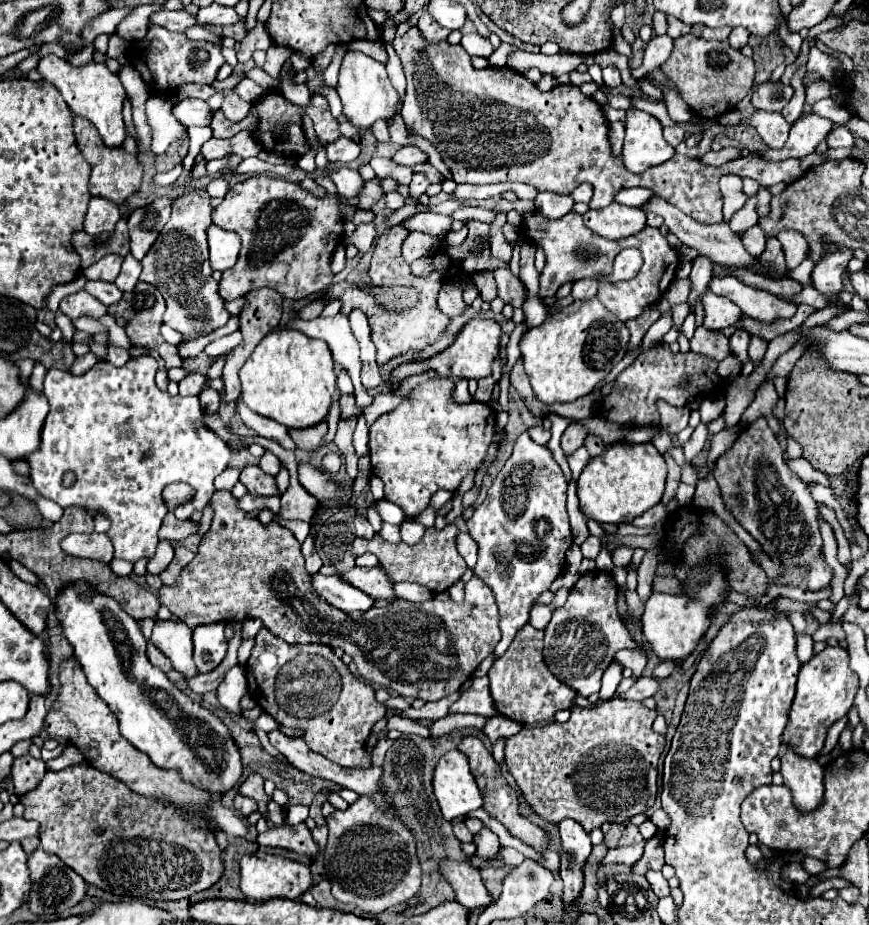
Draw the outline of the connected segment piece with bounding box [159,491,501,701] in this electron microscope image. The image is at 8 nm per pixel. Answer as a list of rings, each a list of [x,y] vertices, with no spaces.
[[[217,491],[211,499],[211,507],[213,523],[209,533],[201,539],[195,559],[183,567],[175,585],[163,585],[159,589],[161,605],[175,613],[191,629],[219,621],[229,623],[259,617],[271,633],[285,639],[287,643],[323,643],[341,647],[353,657],[353,663],[357,665],[357,671],[363,679],[387,687],[401,697],[419,697],[425,701],[439,701],[449,693],[455,693],[471,677],[475,667],[493,653],[497,641],[501,639],[495,597],[491,597],[491,589],[487,589],[487,585],[483,585],[483,581],[477,577],[465,585],[463,603],[455,603],[451,599],[429,599],[425,603],[399,599],[385,609],[369,609],[353,623],[347,613],[335,609],[323,597],[319,597],[315,589],[311,589],[311,575],[305,571],[301,545],[289,529],[275,521],[261,525],[257,519],[249,519],[245,511],[237,507],[237,499],[231,497],[229,491]]]

